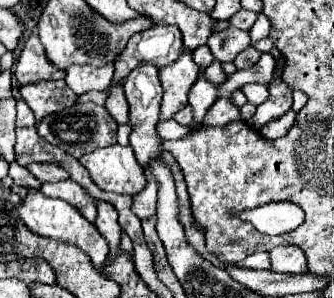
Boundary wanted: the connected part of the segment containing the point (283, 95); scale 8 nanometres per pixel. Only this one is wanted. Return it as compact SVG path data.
M283 81L269 83L269 93L269 99L257 105L257 113L247 121L253 129L261 129L291 109L291 87L287 87Z

